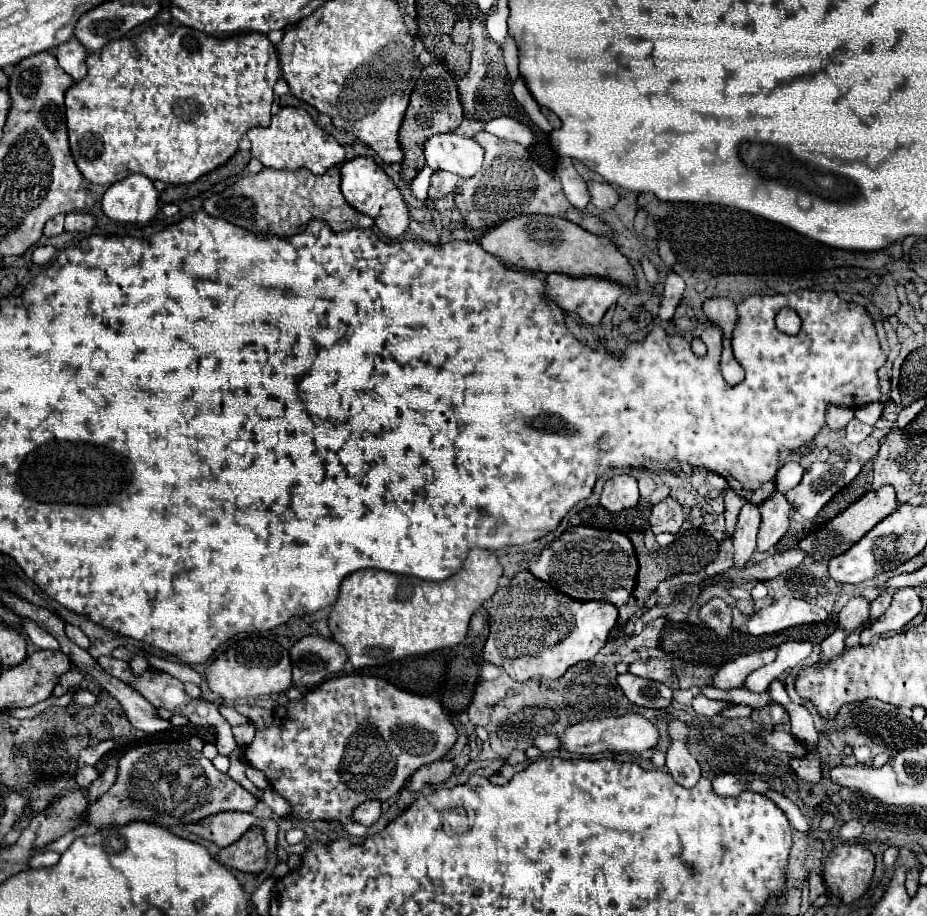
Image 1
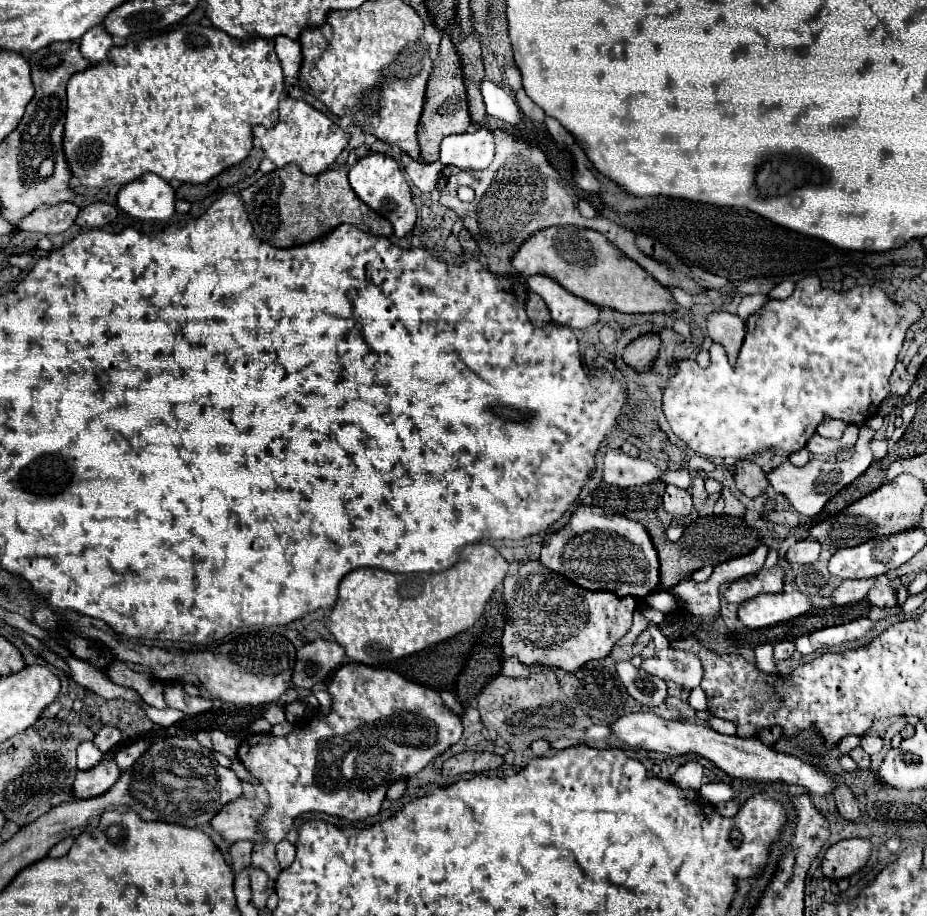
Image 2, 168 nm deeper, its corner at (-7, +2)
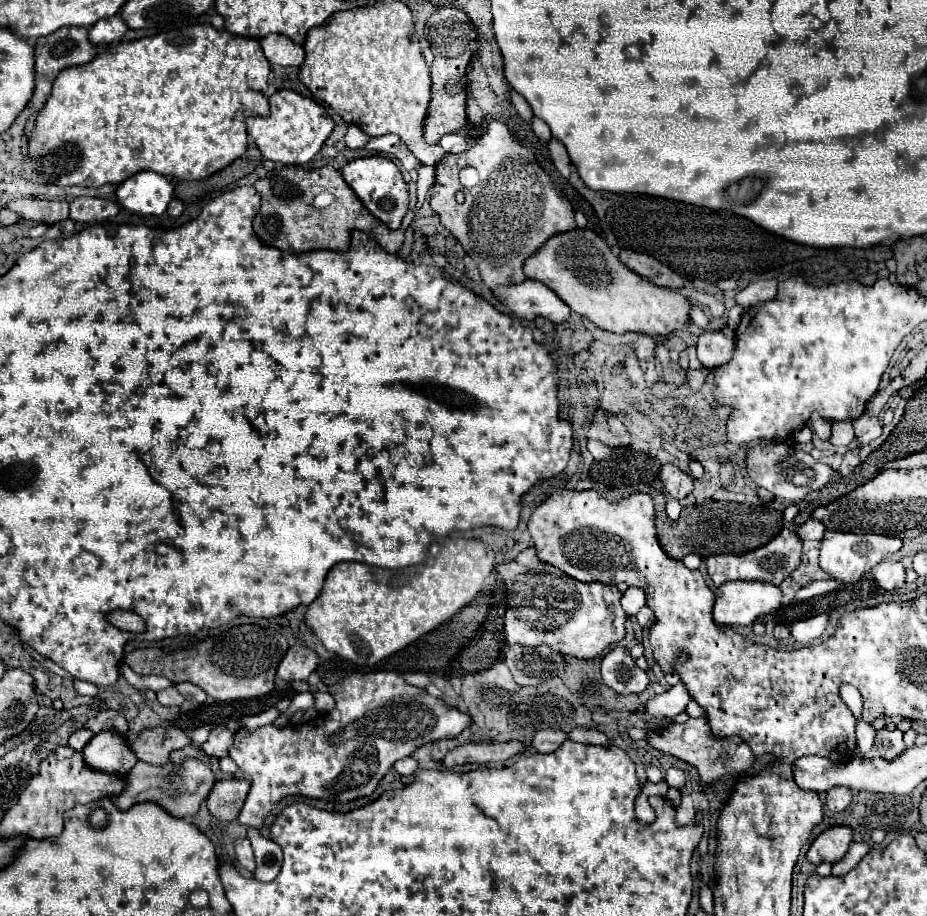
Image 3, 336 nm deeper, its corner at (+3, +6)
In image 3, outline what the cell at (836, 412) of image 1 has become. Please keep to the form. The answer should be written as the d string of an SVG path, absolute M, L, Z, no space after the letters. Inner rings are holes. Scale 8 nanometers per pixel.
M815 419L813 421L813 429L815 429L815 433L817 433L819 439L829 441L829 437L831 437L831 425L825 419Z

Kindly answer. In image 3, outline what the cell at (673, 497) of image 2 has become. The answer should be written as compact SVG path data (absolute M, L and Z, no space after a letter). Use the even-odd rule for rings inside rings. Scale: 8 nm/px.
M665 463L659 475L665 491L675 499L685 499L693 491L693 477L681 471L675 463Z

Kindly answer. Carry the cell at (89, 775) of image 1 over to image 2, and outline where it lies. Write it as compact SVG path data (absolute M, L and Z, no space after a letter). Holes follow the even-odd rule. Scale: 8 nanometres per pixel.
M83 743L77 747L77 767L81 771L87 771L87 769L99 765L101 759L103 759L103 755L93 743Z

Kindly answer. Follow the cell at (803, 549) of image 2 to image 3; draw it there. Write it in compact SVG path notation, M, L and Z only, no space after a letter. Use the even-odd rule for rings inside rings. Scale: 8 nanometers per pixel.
M809 519L801 527L797 527L797 535L803 541L821 541L825 533L825 525L819 519Z

